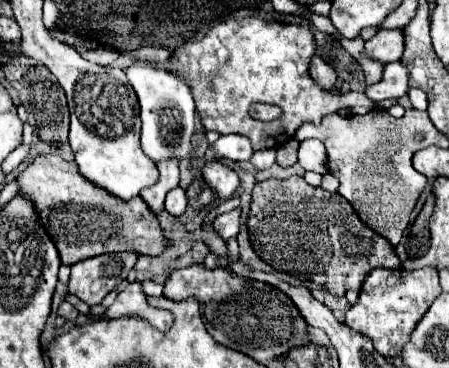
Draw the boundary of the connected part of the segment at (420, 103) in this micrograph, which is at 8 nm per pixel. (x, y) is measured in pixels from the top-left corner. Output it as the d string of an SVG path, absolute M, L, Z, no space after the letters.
M410 88L410 90L408 90L408 98L410 98L410 102L412 102L412 106L414 106L416 110L426 110L428 100L426 100L426 94L424 94L420 88Z

